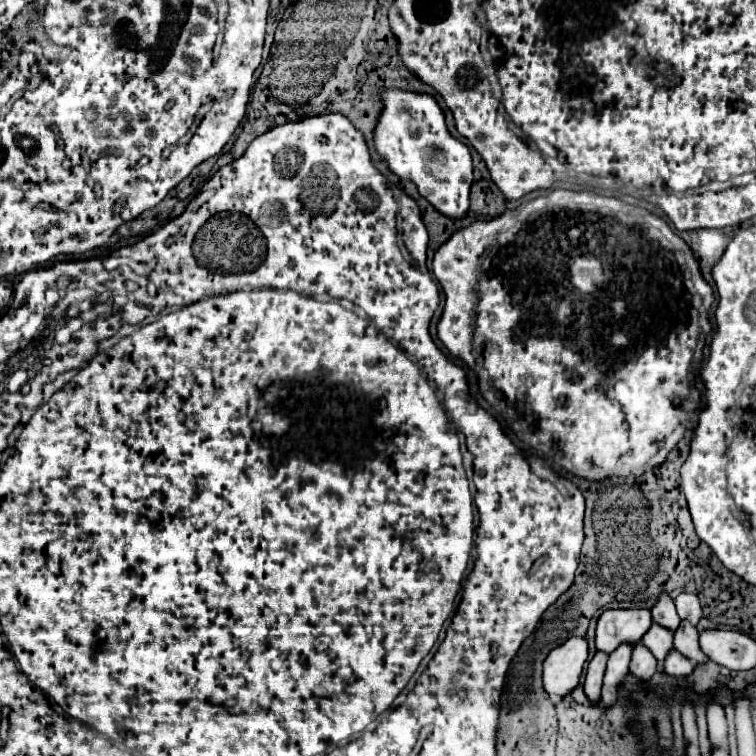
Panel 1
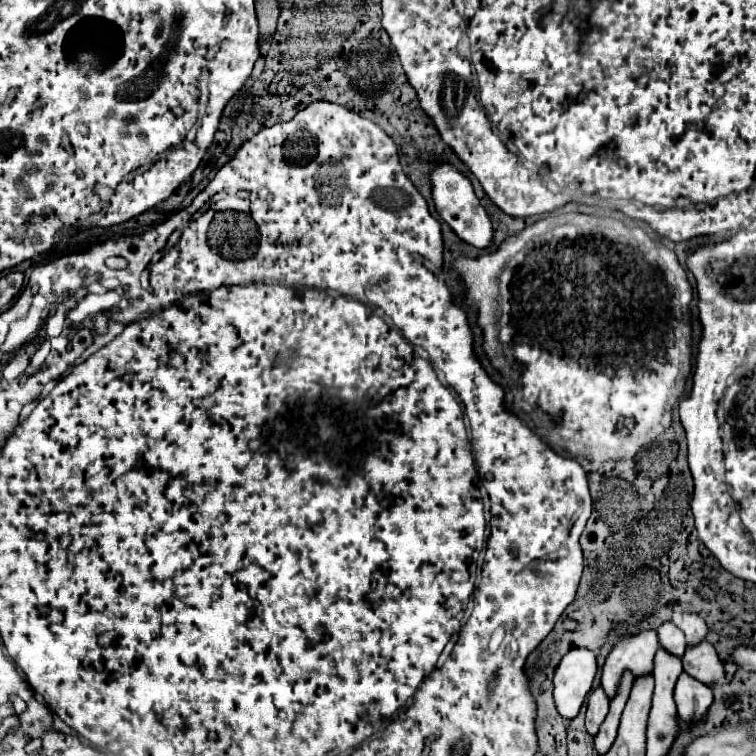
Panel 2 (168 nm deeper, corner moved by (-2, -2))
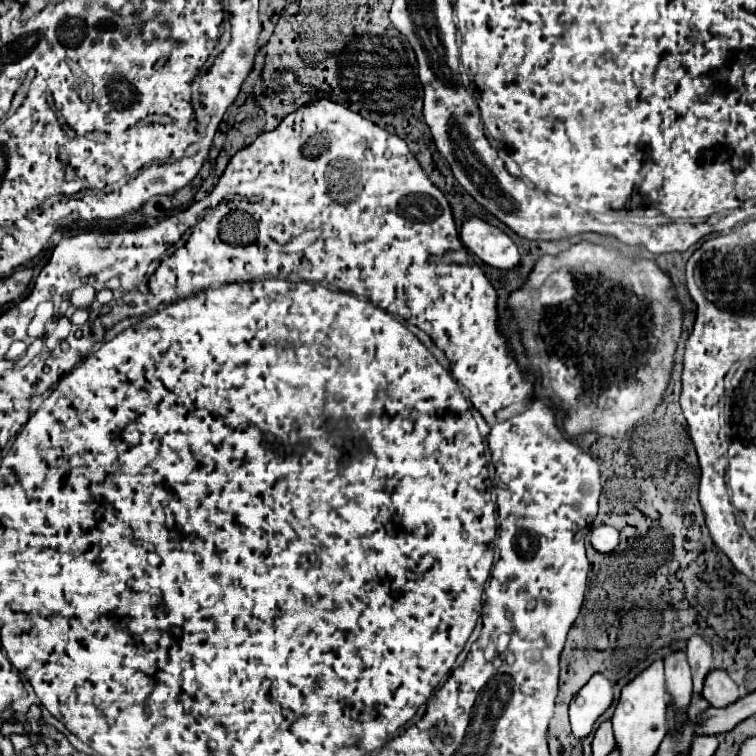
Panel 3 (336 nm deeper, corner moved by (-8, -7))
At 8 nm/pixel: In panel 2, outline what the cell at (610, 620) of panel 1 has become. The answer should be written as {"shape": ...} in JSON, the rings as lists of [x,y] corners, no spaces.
{"shape":[[[647,630],[635,638],[625,638],[617,642],[617,646],[611,650],[603,666],[601,686],[607,698],[617,696],[621,674],[631,672],[633,678],[641,678],[643,674],[645,676],[653,674],[653,658],[655,658],[657,648],[659,648],[657,632],[653,630]]]}

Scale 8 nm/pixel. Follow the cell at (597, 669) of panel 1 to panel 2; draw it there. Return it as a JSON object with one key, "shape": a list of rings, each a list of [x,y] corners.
{"shape":[[[601,688],[593,690],[589,696],[587,716],[585,716],[585,728],[589,730],[591,736],[595,736],[599,732],[599,726],[605,720],[607,712],[609,712],[609,700],[605,698],[605,692]]]}

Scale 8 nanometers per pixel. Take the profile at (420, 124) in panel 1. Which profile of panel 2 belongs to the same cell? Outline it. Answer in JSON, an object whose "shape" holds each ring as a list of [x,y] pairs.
{"shape":[[[443,162],[443,164],[437,164],[433,168],[433,174],[431,174],[431,184],[433,184],[433,200],[435,200],[435,208],[439,212],[439,216],[455,230],[455,234],[475,246],[475,248],[489,248],[491,242],[493,242],[493,224],[487,216],[487,212],[483,210],[483,206],[479,204],[475,192],[473,192],[473,186],[471,182],[459,172],[455,170],[451,164]]]}

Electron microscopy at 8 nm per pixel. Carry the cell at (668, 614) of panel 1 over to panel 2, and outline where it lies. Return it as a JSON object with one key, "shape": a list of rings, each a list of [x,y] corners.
{"shape":[[[665,622],[659,626],[657,630],[657,636],[659,636],[659,644],[663,650],[667,650],[669,654],[677,656],[677,658],[683,658],[685,654],[685,636],[681,634],[681,630],[673,624],[673,622]]]}

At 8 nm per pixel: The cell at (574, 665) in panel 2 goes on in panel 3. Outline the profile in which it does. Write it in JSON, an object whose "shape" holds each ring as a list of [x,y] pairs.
{"shape":[[[595,673],[577,691],[577,695],[571,699],[571,705],[569,705],[571,729],[577,739],[583,739],[591,733],[593,723],[611,705],[611,699],[613,699],[611,683],[603,673]]]}

